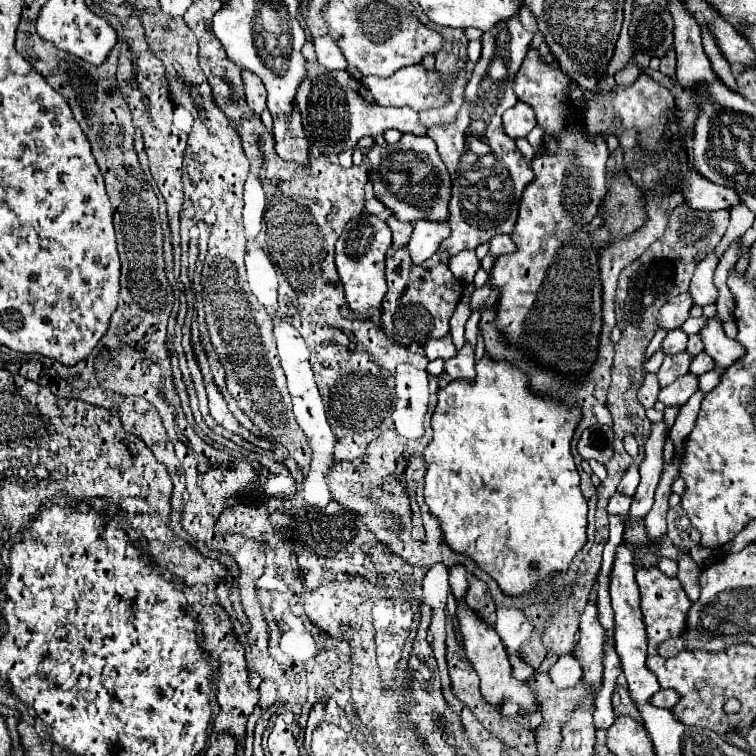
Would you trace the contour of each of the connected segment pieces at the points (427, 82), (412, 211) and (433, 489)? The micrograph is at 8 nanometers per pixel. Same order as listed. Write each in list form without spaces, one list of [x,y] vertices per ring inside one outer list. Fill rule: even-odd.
[[[423,65],[403,67],[387,79],[363,77],[361,83],[379,105],[407,105],[415,111],[425,111],[445,103],[445,93],[441,93],[441,85],[437,85],[437,71],[427,71]]]
[[[405,133],[397,143],[371,145],[363,151],[363,157],[369,167],[375,197],[393,213],[393,217],[407,223],[415,223],[419,219],[441,223],[449,219],[451,177],[429,137]]]
[[[487,355],[477,363],[477,377],[475,381],[451,381],[447,387],[439,389],[439,401],[431,419],[433,427],[433,439],[423,451],[423,463],[425,463],[425,487],[423,497],[431,511],[431,515],[439,521],[443,543],[453,549],[455,553],[463,553],[469,559],[473,559],[497,585],[499,589],[509,595],[525,595],[533,593],[541,587],[541,581],[547,581],[555,577],[557,573],[565,573],[575,559],[575,555],[581,551],[581,547],[587,543],[587,501],[579,489],[579,473],[573,463],[571,455],[571,439],[577,423],[581,421],[581,413],[577,409],[569,409],[559,405],[557,401],[543,401],[537,395],[531,395],[527,389],[525,375],[509,365],[509,363],[495,363],[487,359]]]

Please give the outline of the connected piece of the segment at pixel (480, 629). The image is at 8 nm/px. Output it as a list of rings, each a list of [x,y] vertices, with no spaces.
[[[461,601],[461,609],[457,609],[457,617],[459,617],[459,623],[461,623],[461,635],[463,635],[463,641],[465,641],[467,659],[471,661],[475,673],[481,679],[481,695],[483,695],[483,699],[491,707],[503,707],[505,701],[511,699],[511,701],[515,701],[519,705],[519,715],[525,717],[525,719],[529,719],[533,713],[537,713],[539,707],[541,707],[541,703],[537,699],[537,693],[535,693],[535,689],[531,687],[529,681],[517,681],[513,677],[513,667],[511,667],[509,659],[507,659],[505,645],[501,643],[501,639],[495,633],[495,629],[485,625],[463,601]]]

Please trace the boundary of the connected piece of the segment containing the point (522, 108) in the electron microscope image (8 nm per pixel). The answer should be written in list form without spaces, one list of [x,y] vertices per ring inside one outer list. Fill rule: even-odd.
[[[521,101],[503,115],[503,129],[511,139],[525,137],[535,125],[537,125],[537,119],[533,109],[529,109],[529,105]]]

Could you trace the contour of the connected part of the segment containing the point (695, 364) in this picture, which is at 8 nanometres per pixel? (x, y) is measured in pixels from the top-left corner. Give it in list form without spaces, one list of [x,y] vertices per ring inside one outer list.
[[[699,353],[699,355],[691,361],[689,373],[695,375],[695,377],[699,377],[699,375],[711,371],[711,369],[715,369],[715,361],[713,361],[713,357],[709,357],[707,353]]]

